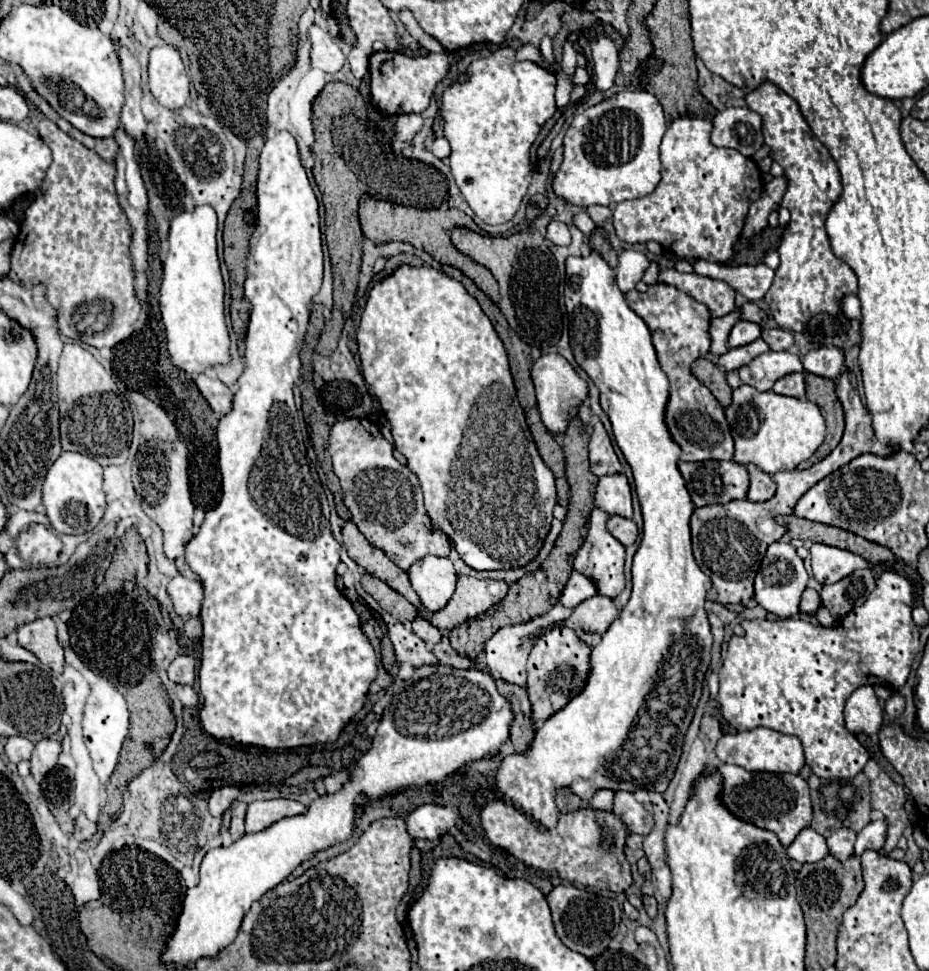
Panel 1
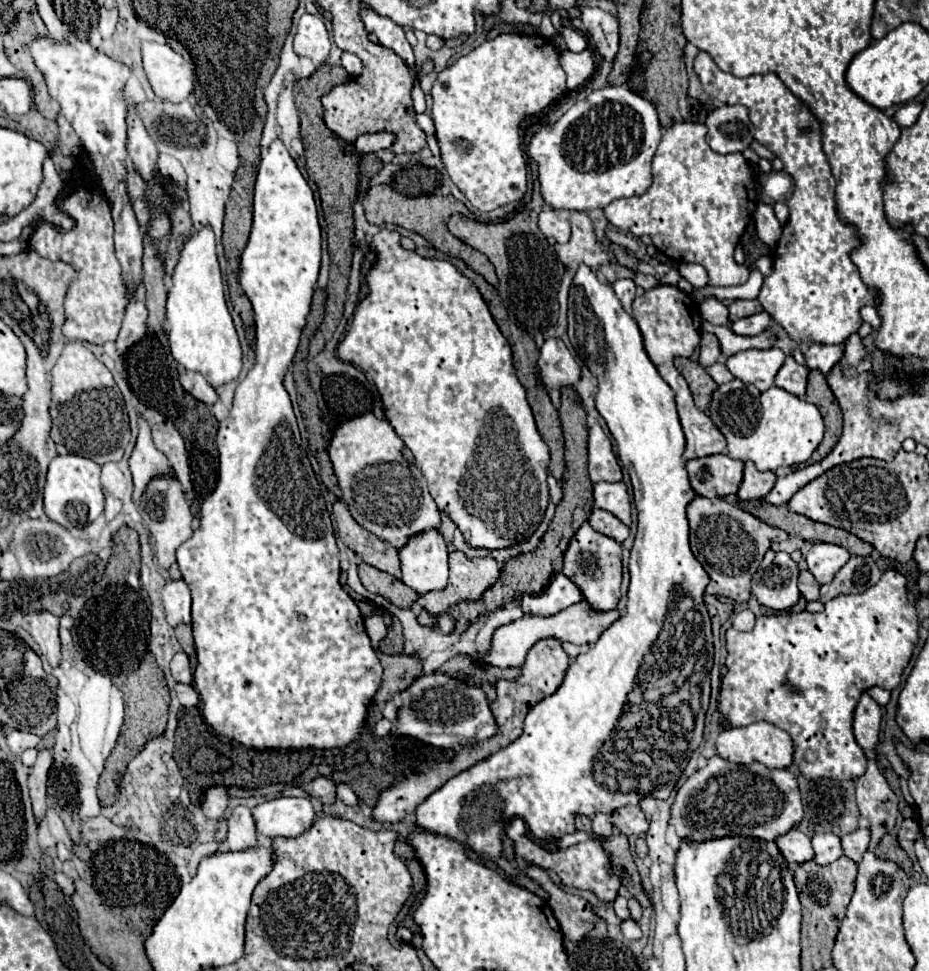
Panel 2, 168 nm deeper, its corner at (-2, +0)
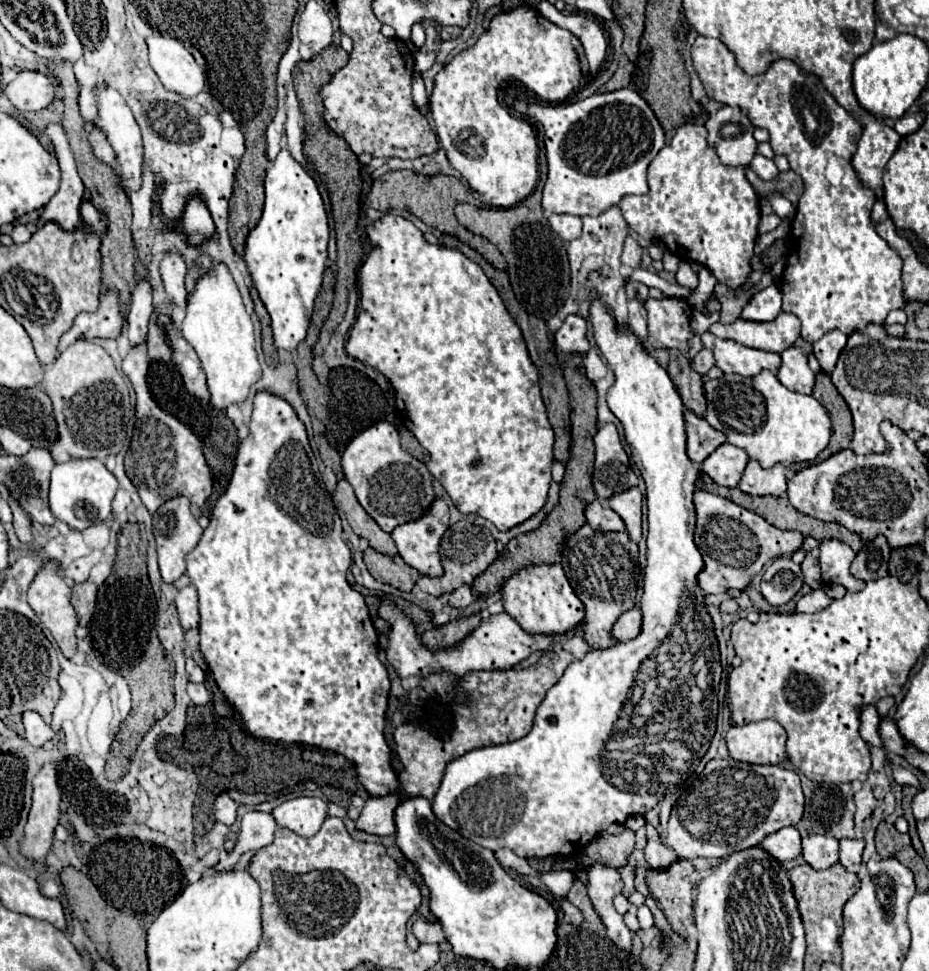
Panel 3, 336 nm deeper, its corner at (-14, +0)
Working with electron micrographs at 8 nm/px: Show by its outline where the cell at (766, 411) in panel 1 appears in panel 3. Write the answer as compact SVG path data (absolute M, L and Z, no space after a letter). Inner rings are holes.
M762 371L756 377L744 377L744 375L724 375L720 379L706 379L704 383L708 411L706 419L708 423L722 431L728 437L728 443L744 449L750 459L756 459L764 469L770 469L776 463L790 465L800 461L814 461L822 449L826 449L830 441L830 417L820 401L816 401L812 395L802 395L796 391L786 389L776 375L770 371Z

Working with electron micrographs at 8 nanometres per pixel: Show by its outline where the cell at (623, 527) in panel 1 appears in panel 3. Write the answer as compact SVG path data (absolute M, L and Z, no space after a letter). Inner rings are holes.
M592 501L586 507L586 519L596 531L626 531L624 521L616 517L616 511L612 511L608 505L602 505L600 501Z

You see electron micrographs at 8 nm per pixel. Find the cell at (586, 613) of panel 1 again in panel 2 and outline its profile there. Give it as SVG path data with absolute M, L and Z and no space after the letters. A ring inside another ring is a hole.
M576 603L552 617L520 617L516 621L510 621L506 625L500 625L494 635L492 635L492 643L488 653L482 657L482 661L486 665L494 665L494 667L520 667L526 659L526 653L542 639L558 639L558 641L570 641L576 645L584 645L584 643L596 643L598 637L602 635L602 631L606 631L616 619L620 617L618 611L604 611L604 613L596 613L594 609L588 609L588 603Z

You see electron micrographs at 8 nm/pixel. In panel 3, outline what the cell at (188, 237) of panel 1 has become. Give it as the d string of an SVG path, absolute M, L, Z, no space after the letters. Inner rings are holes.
M212 263L212 267L196 281L196 291L188 295L182 337L194 347L202 361L212 393L210 403L216 409L224 409L226 405L240 403L248 397L250 387L260 379L262 371L254 349L252 319L246 313L232 273L224 263Z

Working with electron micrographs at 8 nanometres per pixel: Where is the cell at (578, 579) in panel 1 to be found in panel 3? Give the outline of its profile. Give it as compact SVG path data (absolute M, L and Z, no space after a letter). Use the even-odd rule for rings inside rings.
M534 565L534 567L526 567L520 573L512 575L504 587L502 593L506 595L504 599L504 607L508 611L508 615L512 615L522 629L526 629L528 633L566 633L570 629L574 629L582 619L584 619L584 603L576 597L564 569L560 565Z

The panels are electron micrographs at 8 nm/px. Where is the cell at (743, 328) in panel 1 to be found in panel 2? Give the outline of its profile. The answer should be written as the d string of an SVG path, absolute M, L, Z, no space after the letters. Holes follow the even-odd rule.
M766 311L754 313L750 317L742 317L732 323L732 331L738 335L758 335L762 333L770 323L770 315Z

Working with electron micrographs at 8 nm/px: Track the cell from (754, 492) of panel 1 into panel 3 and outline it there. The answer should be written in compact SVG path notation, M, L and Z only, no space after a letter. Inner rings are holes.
M748 461L742 481L738 485L748 495L782 495L786 491L786 467L774 465L770 469L762 469L758 461Z

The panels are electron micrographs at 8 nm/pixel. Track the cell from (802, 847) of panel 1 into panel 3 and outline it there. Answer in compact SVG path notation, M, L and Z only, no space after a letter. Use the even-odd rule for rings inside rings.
M784 827L774 835L768 835L760 845L778 861L794 861L800 857L800 833L796 827Z

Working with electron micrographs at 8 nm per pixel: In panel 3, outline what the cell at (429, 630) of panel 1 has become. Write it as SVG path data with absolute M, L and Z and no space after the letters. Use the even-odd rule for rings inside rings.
M462 585L460 589L456 589L454 593L446 595L446 603L450 607L456 607L456 609L464 609L468 607L470 603L474 603L474 595L470 591L470 585Z

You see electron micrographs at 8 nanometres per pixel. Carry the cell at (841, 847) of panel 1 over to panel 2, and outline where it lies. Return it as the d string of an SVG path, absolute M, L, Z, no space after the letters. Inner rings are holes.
M832 833L814 835L814 837L812 837L812 849L814 849L812 861L818 863L818 865L828 865L828 863L836 861L836 859L842 855L840 837L836 837L836 835L832 835Z

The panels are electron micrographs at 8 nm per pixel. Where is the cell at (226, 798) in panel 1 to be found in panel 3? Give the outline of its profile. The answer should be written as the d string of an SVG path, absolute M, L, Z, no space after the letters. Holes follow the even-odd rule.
M220 793L218 799L214 801L216 821L220 821L220 823L224 823L224 825L228 825L228 827L230 827L230 825L234 823L234 819L236 819L236 809L238 809L238 805L236 805L234 799L230 799L228 793Z

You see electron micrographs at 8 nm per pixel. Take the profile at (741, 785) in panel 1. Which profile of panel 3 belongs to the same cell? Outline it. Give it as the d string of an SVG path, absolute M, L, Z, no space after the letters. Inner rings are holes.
M712 759L700 777L676 801L666 843L680 859L720 859L728 853L748 849L764 837L788 825L798 825L804 815L804 793L800 777L780 765L750 765L734 759Z

